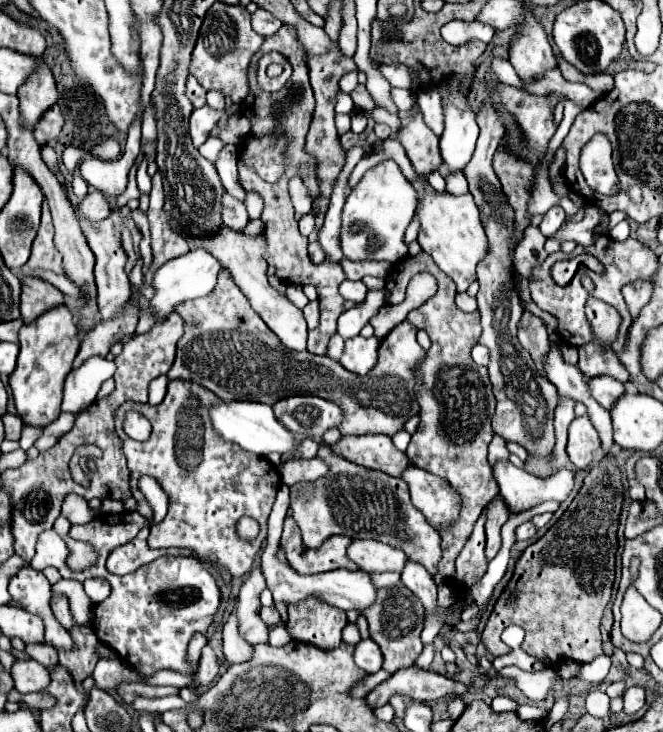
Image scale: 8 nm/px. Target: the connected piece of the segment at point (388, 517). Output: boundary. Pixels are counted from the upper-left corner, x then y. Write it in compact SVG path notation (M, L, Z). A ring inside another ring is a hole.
M326 444L320 446L318 458L322 458L330 466L330 472L318 478L318 486L314 486L310 502L298 502L298 498L292 498L290 506L292 518L302 530L304 544L310 548L318 548L326 538L336 534L344 534L348 538L372 538L404 550L410 560L420 562L430 574L434 574L438 558L442 558L440 538L438 532L410 502L406 482L402 482L402 478L394 478L378 470L366 470L354 462L346 462L344 458L330 454L330 448ZM392 498L396 502L396 520L392 520Z

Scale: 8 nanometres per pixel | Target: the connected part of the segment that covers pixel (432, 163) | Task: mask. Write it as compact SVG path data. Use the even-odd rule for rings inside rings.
M420 110L414 116L402 120L400 130L394 134L394 138L404 146L406 156L418 174L424 176L442 164L438 136L426 126Z

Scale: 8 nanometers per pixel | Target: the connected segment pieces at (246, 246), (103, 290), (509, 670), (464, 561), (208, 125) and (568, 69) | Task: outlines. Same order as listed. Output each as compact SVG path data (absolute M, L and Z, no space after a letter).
M222 226L222 234L218 234L218 238L214 238L214 242L206 242L204 250L214 254L214 258L230 272L236 286L248 296L252 308L260 314L260 318L268 324L268 328L280 338L280 342L290 350L302 352L302 350L306 350L306 338L308 338L306 320L304 320L300 308L296 308L286 296L282 296L278 290L274 290L268 284L268 280L266 280L268 264L262 258L264 244L266 242L262 242L262 236L246 236L246 234L238 234L230 228Z
M106 218L100 224L96 224L92 230L86 230L86 238L88 238L90 250L96 256L94 276L96 276L96 288L98 288L98 308L100 308L102 318L112 318L114 314L118 314L118 310L122 310L122 302L128 302L130 298L130 284L124 272L128 256L122 248L122 240L112 218Z
M506 666L498 672L504 678L512 678L518 686L518 690L532 702L546 700L548 692L560 682L560 676L554 674L552 668L538 670L538 672L526 672L518 666Z
M482 514L476 524L474 530L466 542L466 546L462 548L460 556L456 558L456 570L458 570L458 582L462 582L464 586L472 586L476 584L484 572L486 572L486 556L484 556L484 524L486 524L486 514Z
M202 106L198 110L192 112L190 116L190 136L192 136L192 142L196 148L200 148L206 138L208 138L208 132L212 130L212 126L226 114L226 110L214 110L214 108L208 108L208 106Z
M560 54L556 56L558 58L558 68L562 70L562 76L566 78L566 80L570 80L570 82L578 82L578 80L584 80L584 76L574 68L574 66L570 66L568 62L564 62L562 58L560 58Z

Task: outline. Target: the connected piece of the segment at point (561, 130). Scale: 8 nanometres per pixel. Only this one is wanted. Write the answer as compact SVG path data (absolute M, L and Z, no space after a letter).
M570 100L564 104L564 118L562 118L562 122L560 122L560 126L558 126L554 138L550 140L550 150L558 150L558 146L560 146L562 140L566 138L566 134L568 134L570 126L572 126L574 118L578 116L578 112L582 112L582 108L580 108L578 104L574 104L574 102L570 102Z

